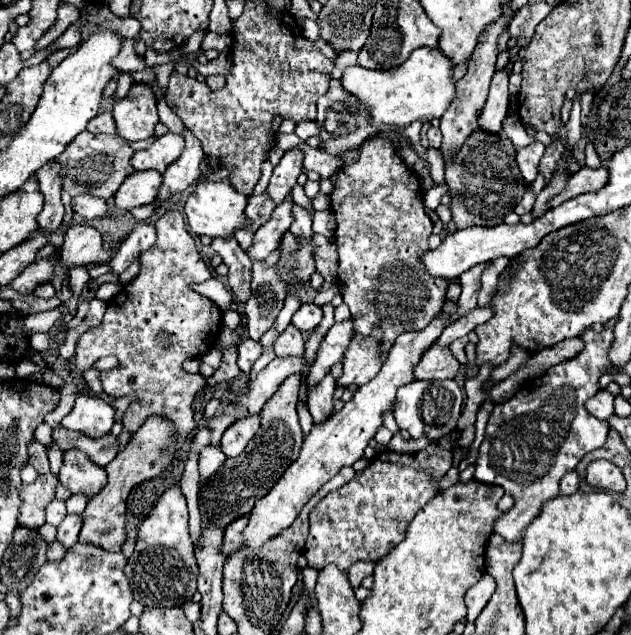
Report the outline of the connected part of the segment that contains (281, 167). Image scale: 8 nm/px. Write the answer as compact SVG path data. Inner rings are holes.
M288 150L282 156L282 160L278 162L278 166L274 168L270 184L266 188L266 194L270 196L270 200L274 204L280 204L288 196L288 192L292 190L292 186L296 184L296 178L302 172L302 160L304 160L302 152Z

